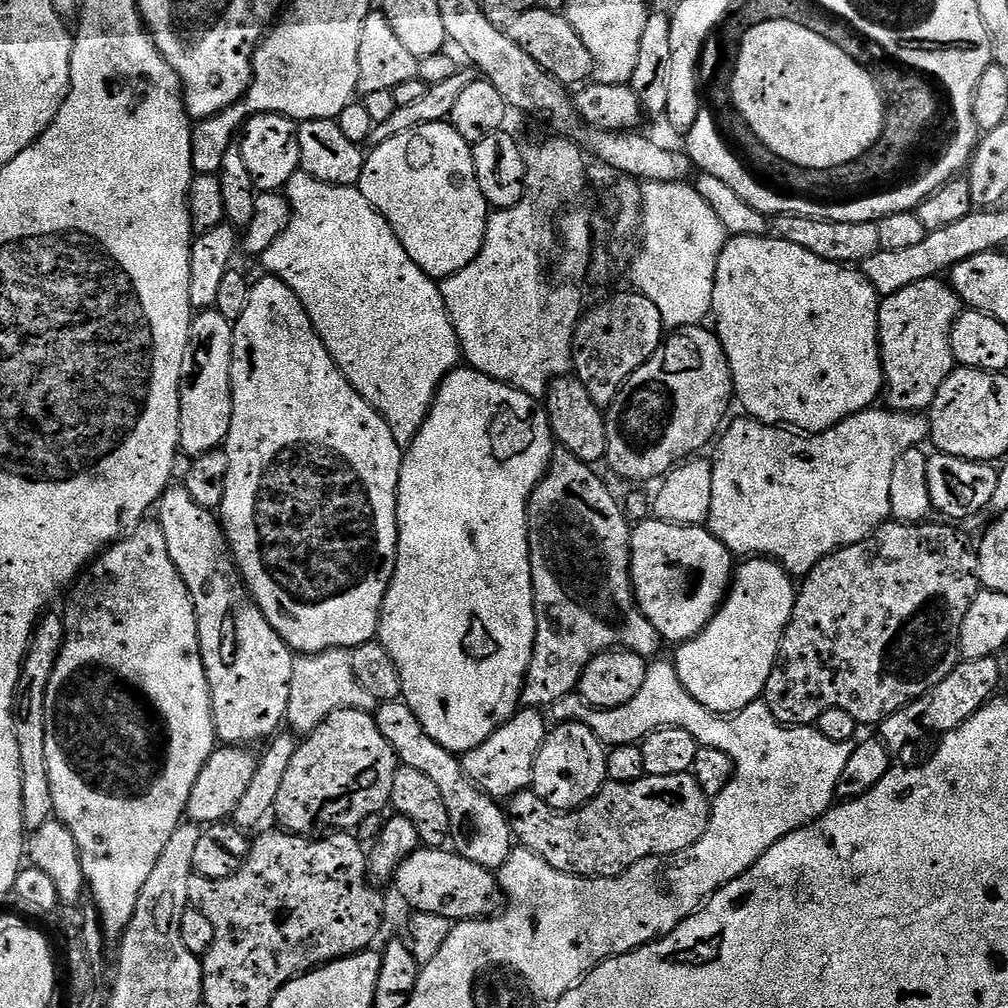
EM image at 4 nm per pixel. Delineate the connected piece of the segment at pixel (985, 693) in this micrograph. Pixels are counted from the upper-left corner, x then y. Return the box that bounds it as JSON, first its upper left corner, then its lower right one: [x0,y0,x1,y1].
[878,657,1000,754]

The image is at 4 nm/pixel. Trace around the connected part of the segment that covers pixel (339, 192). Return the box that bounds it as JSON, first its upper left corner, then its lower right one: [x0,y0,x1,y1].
[259,170,462,446]

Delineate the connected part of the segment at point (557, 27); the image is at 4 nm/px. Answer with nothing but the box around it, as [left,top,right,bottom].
[507,6,594,86]

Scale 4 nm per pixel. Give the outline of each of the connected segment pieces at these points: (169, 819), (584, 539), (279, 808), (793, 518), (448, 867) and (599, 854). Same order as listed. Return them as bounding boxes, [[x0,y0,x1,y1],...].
[[46,522,218,946],[520,450,662,709],[274,710,398,837],[706,406,932,578],[394,846,502,922],[510,772,712,878]]

